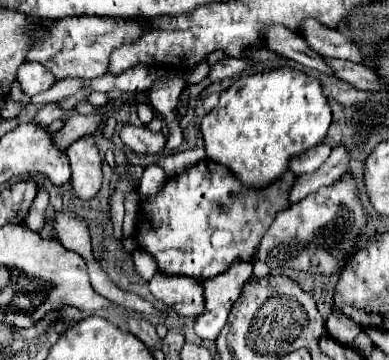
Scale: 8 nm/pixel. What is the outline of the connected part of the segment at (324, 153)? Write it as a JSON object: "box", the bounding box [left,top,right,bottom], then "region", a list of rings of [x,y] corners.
{"box":[288,143,332,175],"region":[[[320,143],[320,145],[316,145],[316,147],[308,149],[306,153],[300,153],[300,155],[296,155],[296,157],[292,157],[290,163],[288,163],[288,169],[290,169],[294,175],[312,173],[312,171],[316,171],[316,169],[328,159],[330,151],[332,151],[332,149],[330,149],[326,143]]]}

